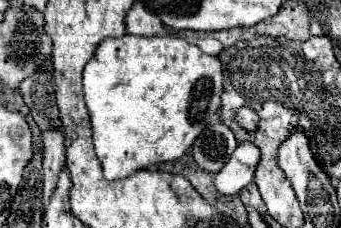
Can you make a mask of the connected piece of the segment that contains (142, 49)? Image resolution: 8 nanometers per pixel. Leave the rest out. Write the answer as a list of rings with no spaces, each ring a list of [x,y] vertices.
[[[181,37],[105,39],[83,71],[93,145],[105,179],[125,179],[139,169],[181,159],[219,111],[221,89],[221,61]]]

